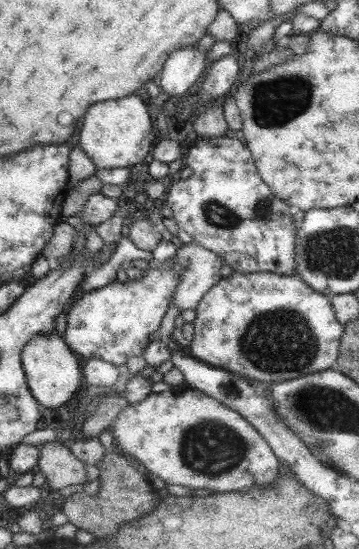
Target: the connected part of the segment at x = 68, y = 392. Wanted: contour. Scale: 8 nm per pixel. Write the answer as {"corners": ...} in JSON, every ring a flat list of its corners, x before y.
{"corners":[[55,333,39,334,25,344,21,353,21,362,23,363,25,378,28,379,28,387,32,397,41,403,42,408,59,408,71,396,75,390,79,390,81,384,81,374,79,374,79,364,73,356,74,352,69,352,70,347,65,344]]}

